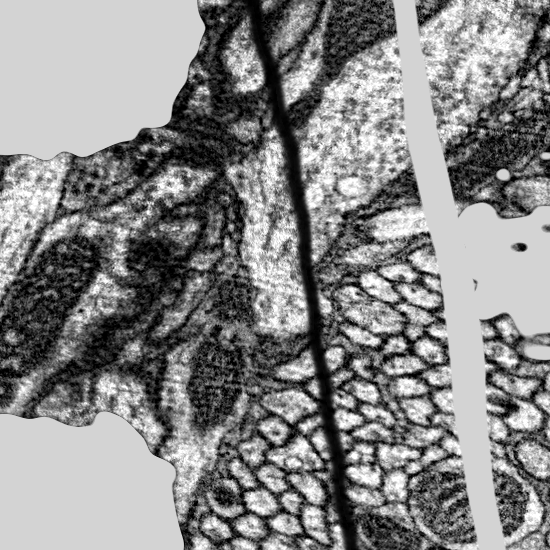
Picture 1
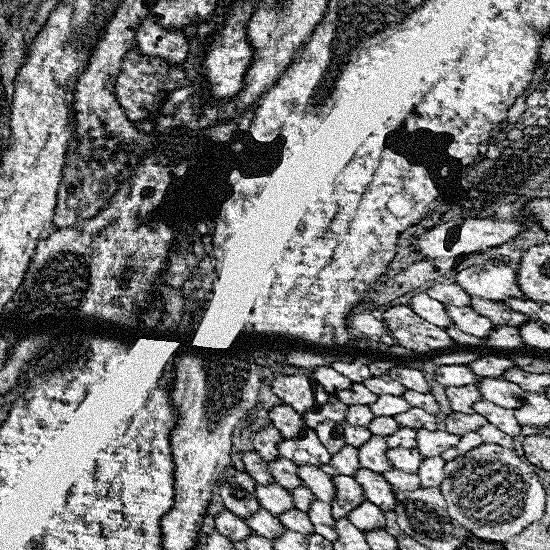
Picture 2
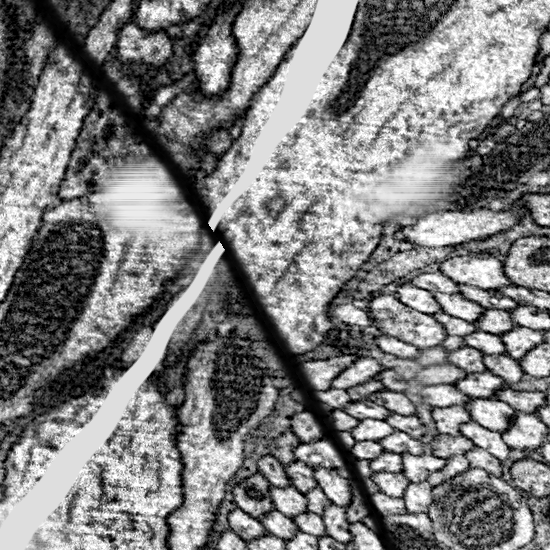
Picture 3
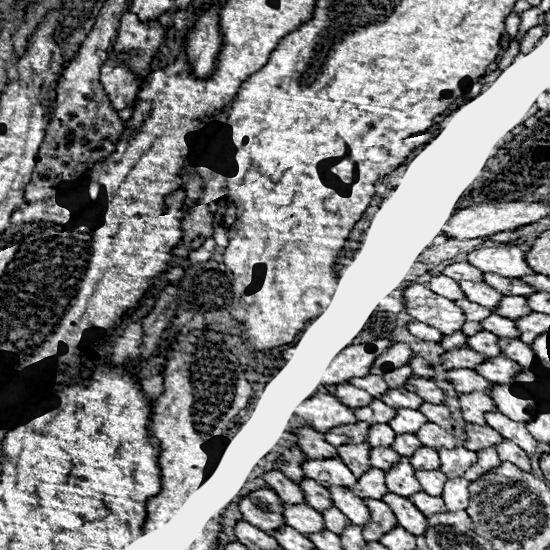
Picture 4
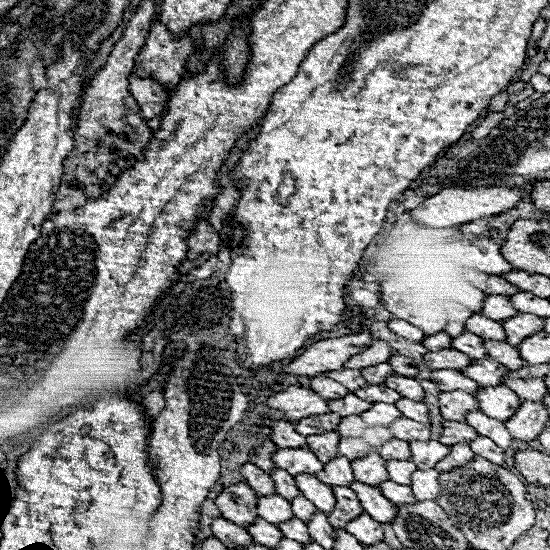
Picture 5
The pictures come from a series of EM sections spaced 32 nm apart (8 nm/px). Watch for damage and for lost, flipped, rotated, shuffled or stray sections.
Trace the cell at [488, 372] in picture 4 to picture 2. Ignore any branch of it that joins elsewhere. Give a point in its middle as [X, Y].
[488, 367]

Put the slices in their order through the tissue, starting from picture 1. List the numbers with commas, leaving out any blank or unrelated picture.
1, 2, 3, 4, 5

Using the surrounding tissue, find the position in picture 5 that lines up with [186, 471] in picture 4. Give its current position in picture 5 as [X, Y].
[184, 485]

